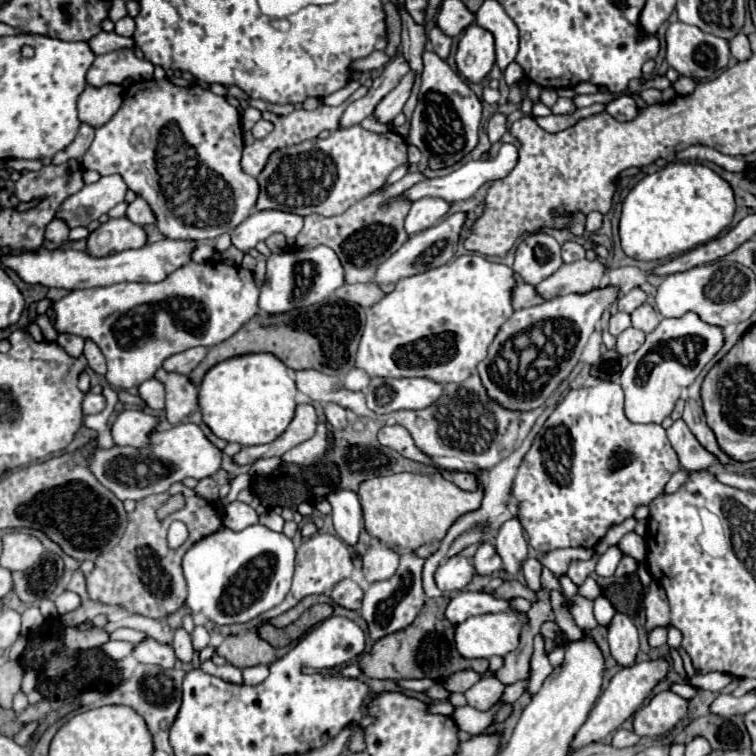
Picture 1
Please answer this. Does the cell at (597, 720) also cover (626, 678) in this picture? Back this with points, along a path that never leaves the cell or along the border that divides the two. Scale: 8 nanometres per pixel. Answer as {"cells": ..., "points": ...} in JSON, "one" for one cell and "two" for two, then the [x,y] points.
{"cells":"one","points":[[610,698]]}

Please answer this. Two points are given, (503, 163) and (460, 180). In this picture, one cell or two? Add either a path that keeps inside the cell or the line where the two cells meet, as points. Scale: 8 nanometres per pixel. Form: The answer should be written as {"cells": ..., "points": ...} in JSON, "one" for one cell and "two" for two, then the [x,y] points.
{"cells":"one","points":[[480,168]]}

